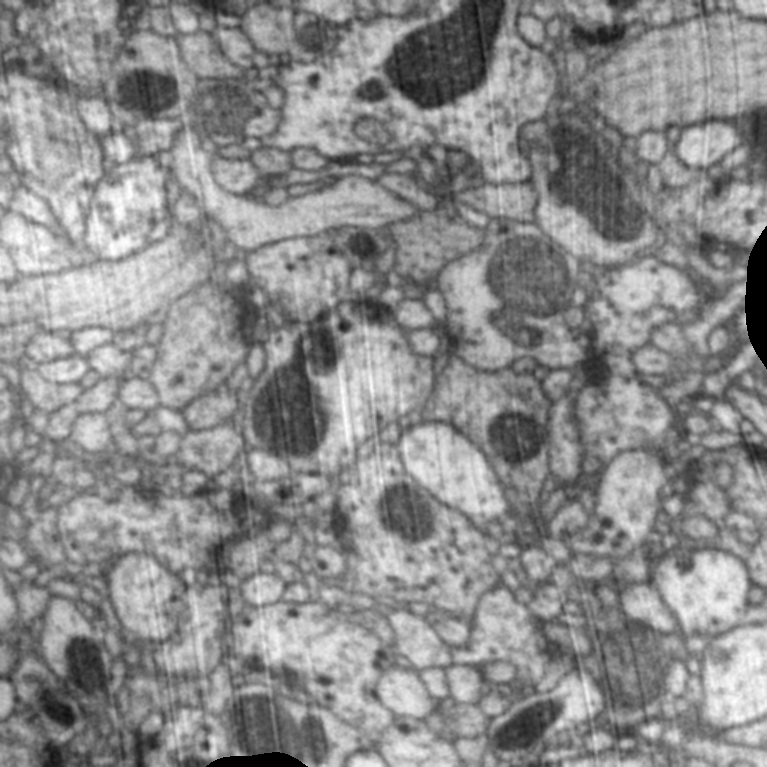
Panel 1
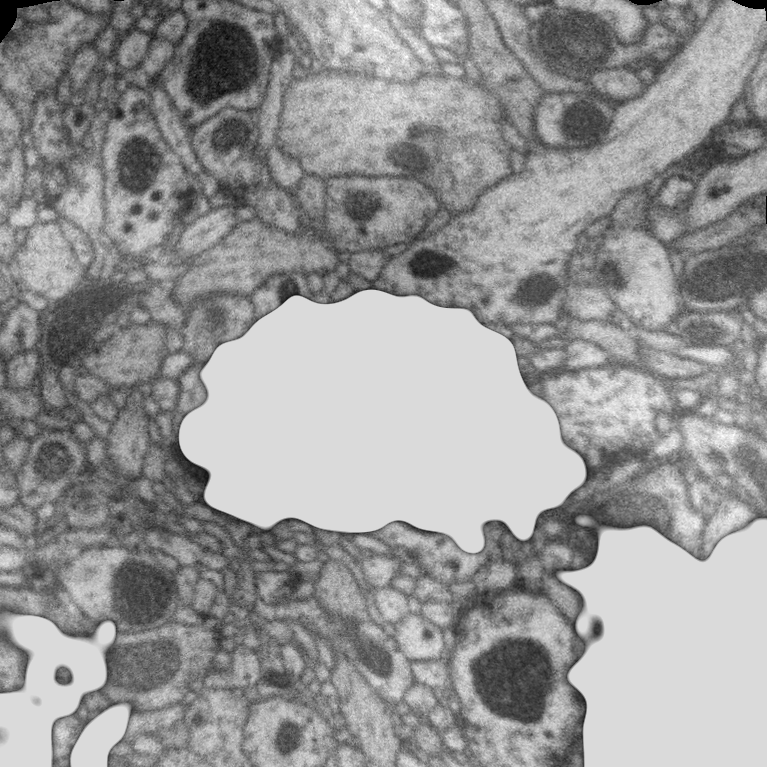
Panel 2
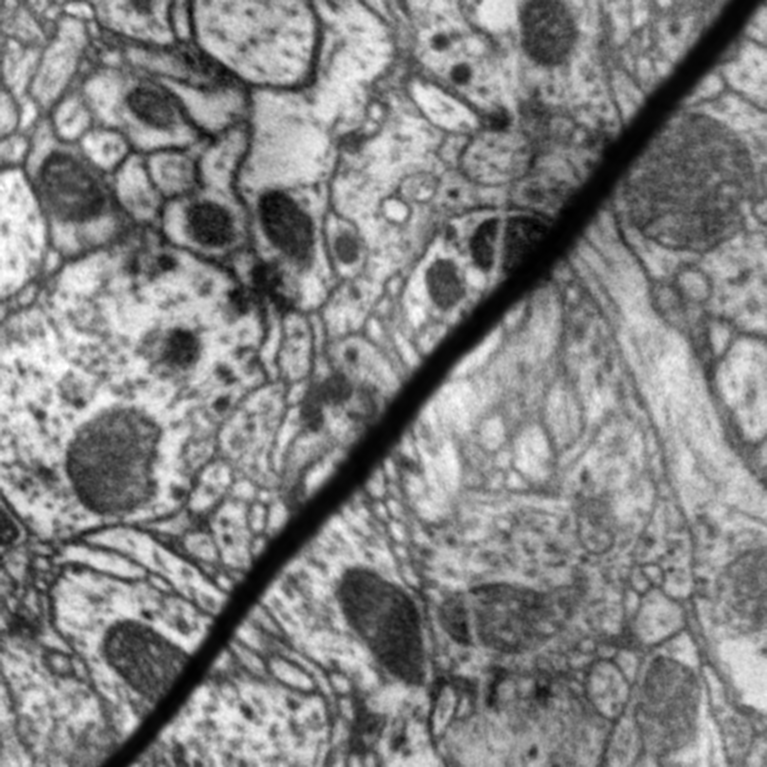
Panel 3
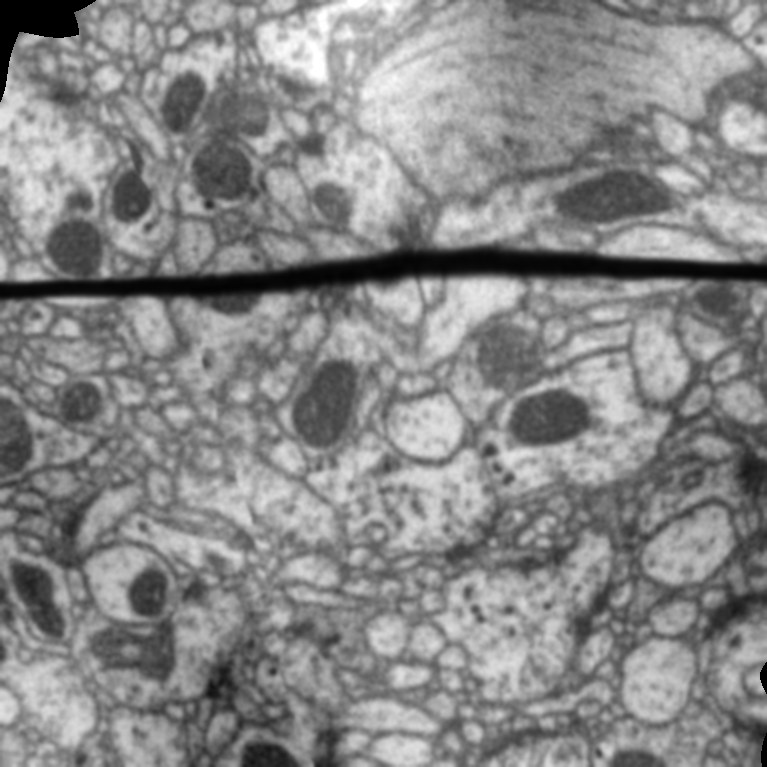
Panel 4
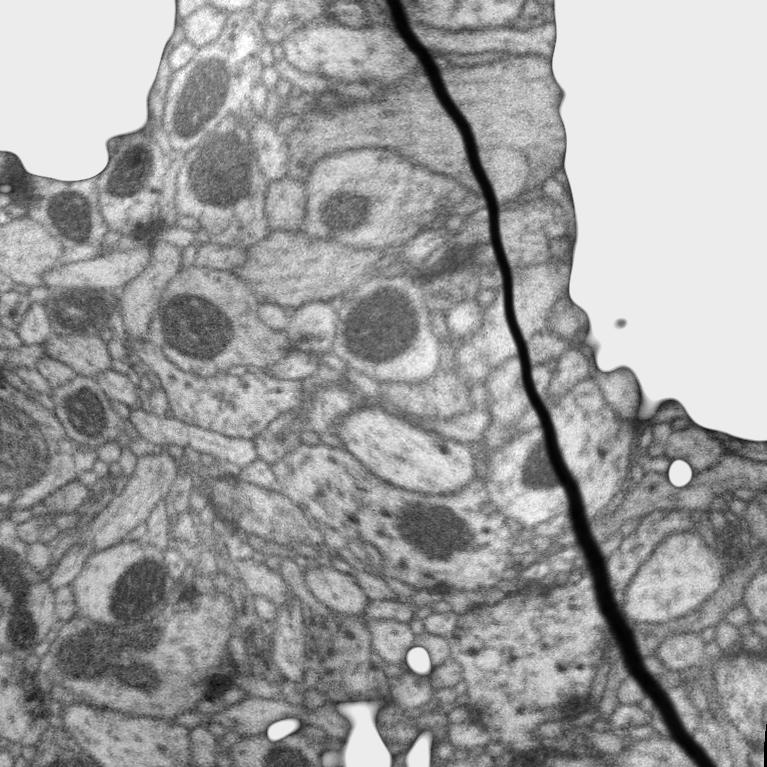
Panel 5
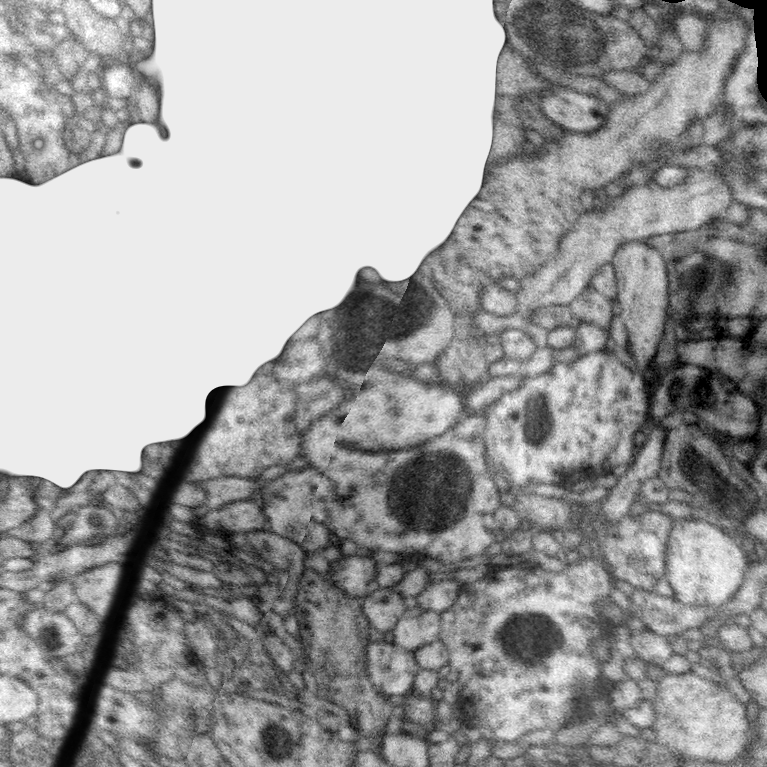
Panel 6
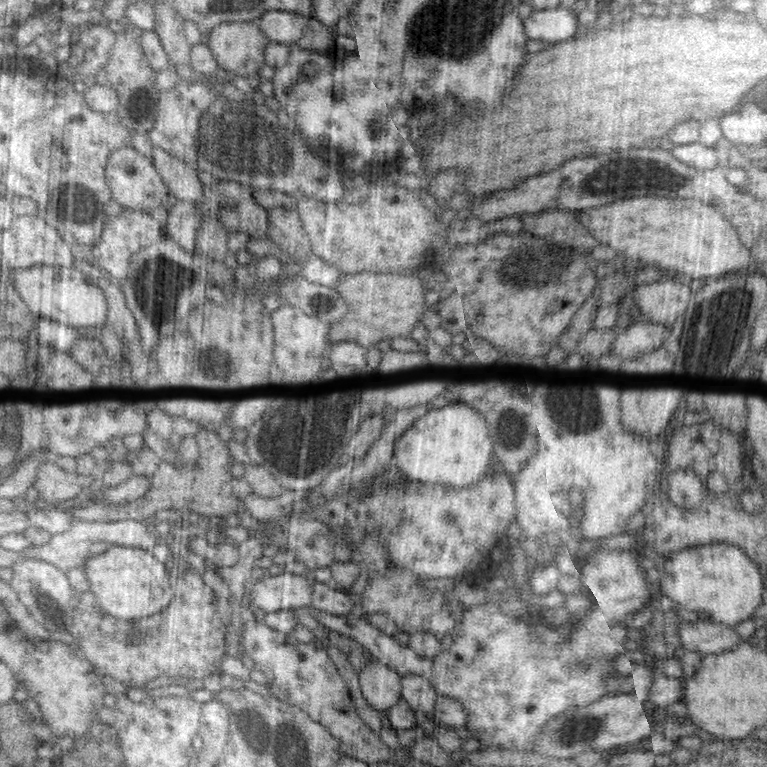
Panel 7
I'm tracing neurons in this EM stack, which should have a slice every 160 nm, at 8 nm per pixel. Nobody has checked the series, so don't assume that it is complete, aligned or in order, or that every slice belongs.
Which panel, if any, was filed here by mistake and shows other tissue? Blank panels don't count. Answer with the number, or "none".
3

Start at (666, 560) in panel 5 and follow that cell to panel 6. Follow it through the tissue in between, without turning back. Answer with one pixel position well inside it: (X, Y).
(704, 559)

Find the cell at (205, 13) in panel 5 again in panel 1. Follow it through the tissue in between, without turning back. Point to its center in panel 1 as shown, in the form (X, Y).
(270, 27)

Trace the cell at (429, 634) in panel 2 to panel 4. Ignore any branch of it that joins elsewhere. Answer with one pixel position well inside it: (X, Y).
(427, 642)

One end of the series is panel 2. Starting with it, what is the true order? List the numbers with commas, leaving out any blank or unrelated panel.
2, 6, 5, 4, 7, 1

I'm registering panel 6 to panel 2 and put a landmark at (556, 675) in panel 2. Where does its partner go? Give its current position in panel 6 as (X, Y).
(564, 643)

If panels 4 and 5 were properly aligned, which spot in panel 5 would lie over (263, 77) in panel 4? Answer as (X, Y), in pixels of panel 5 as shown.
(283, 80)

